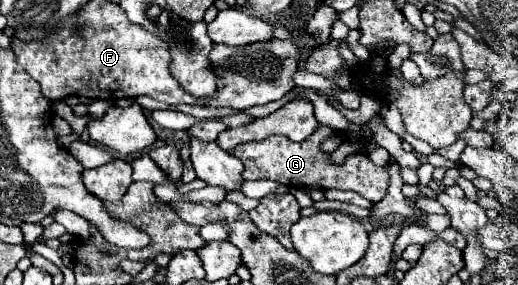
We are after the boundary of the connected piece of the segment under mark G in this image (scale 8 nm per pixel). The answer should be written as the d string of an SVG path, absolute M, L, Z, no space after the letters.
M318 125L318 129L304 141L294 143L284 135L272 135L262 141L252 141L238 145L232 149L232 155L238 157L244 163L244 179L272 179L278 183L284 183L288 187L300 187L300 189L316 189L320 187L322 191L326 189L350 189L360 195L366 195L372 203L380 201L390 185L390 173L388 165L376 165L368 159L364 153L354 153L344 159L344 163L336 165L332 163L332 155L320 151L320 145L334 137L342 135L336 129L330 129L328 125Z

